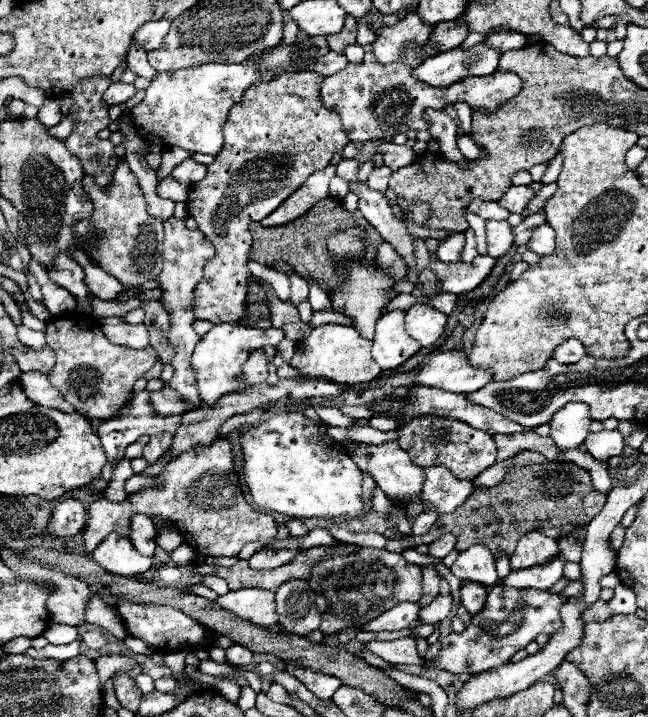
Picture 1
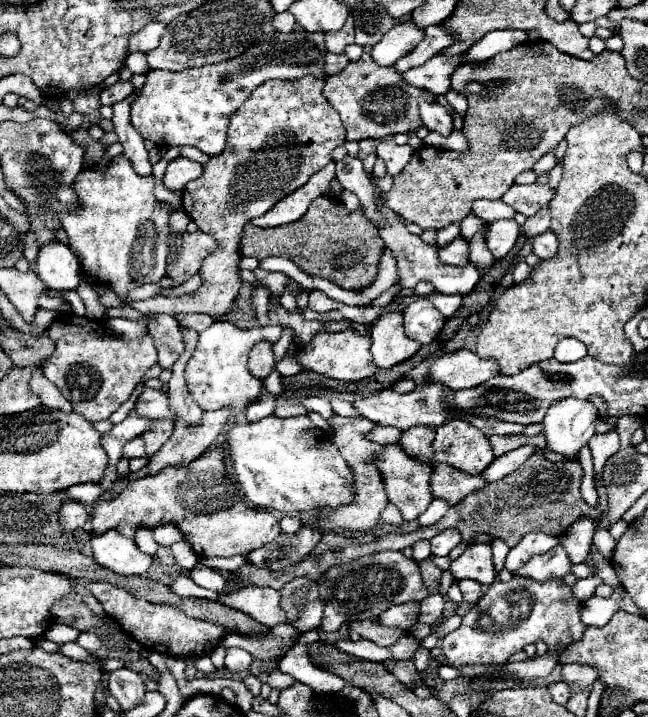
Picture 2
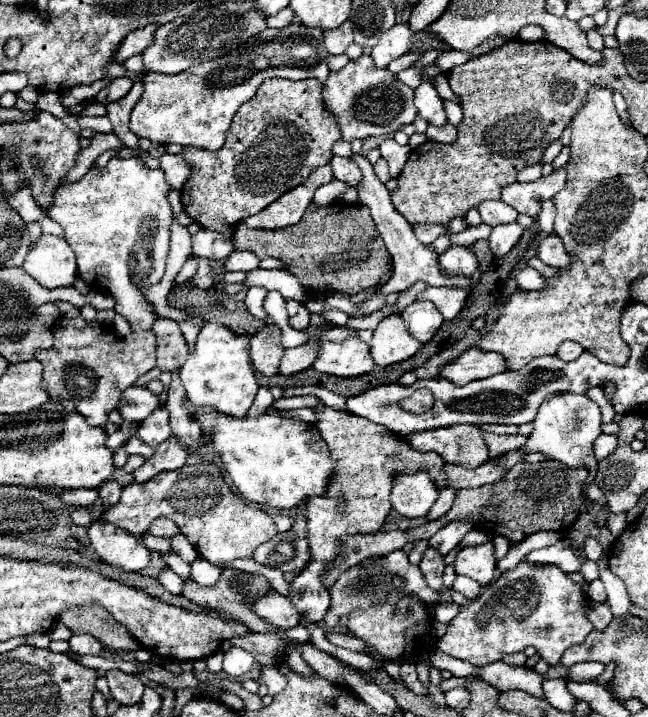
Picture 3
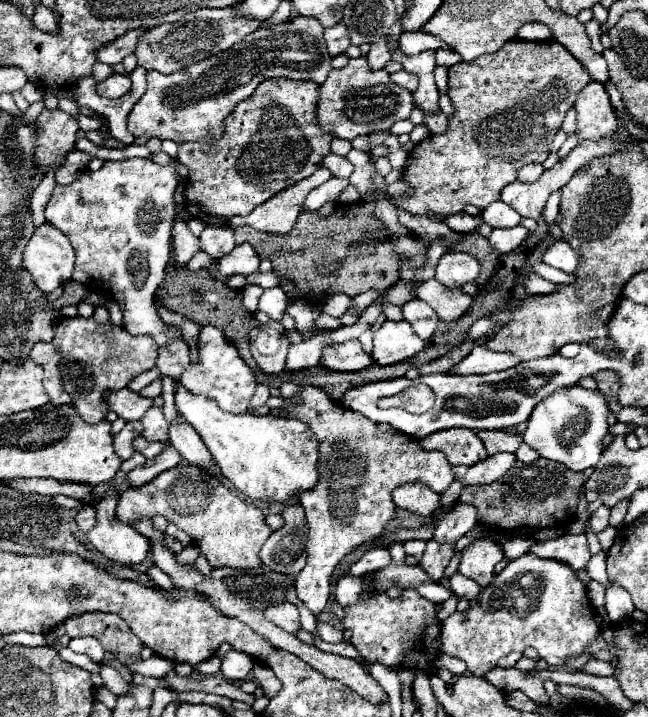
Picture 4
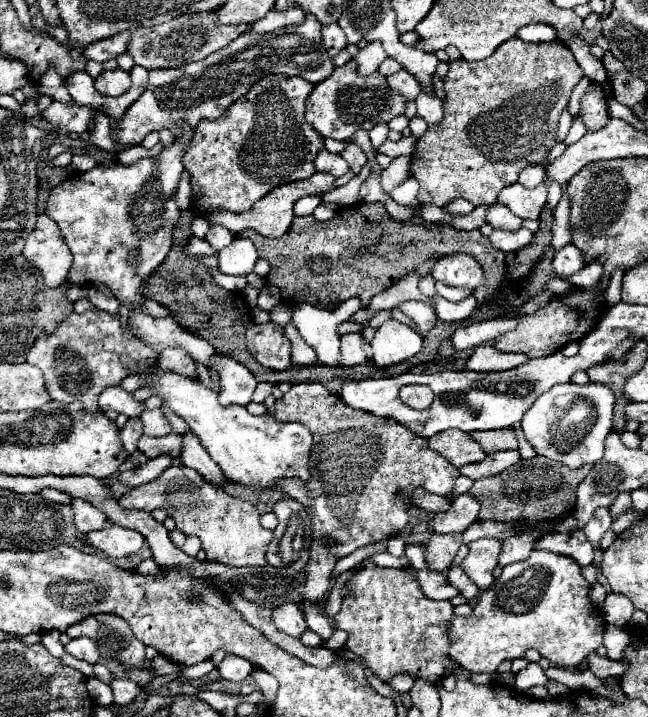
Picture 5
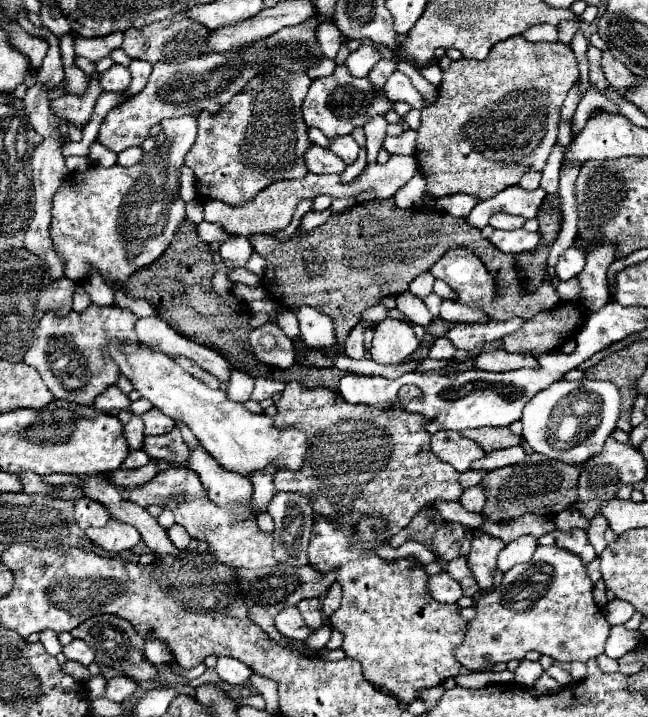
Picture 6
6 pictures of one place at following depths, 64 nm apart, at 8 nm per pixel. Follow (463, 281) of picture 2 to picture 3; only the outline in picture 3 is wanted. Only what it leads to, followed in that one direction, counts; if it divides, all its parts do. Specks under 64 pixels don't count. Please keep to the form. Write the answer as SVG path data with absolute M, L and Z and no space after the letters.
M354 154L352 158L354 158L356 164L360 166L360 170L364 172L364 184L360 184L360 188L358 188L360 204L364 204L364 206L370 208L370 214L372 214L372 218L374 218L374 222L376 222L376 228L378 228L378 234L380 234L380 238L384 240L386 250L388 250L390 256L392 256L392 276L390 276L390 280L382 286L382 290L380 290L378 294L374 294L374 296L388 296L388 294L392 294L392 292L404 292L404 290L408 290L408 288L410 288L414 282L418 282L418 280L422 280L422 282L426 282L426 284L430 284L430 286L438 286L438 288L444 286L444 288L460 288L460 290L470 292L470 288L472 288L472 278L454 276L454 274L444 274L442 268L440 268L440 264L438 264L438 254L434 252L434 248L422 244L422 242L416 238L412 226L404 220L404 216L400 216L400 214L396 212L396 208L392 208L390 192L388 192L386 186L376 178L376 174L374 174L374 170L372 170L372 164L370 164L362 154Z

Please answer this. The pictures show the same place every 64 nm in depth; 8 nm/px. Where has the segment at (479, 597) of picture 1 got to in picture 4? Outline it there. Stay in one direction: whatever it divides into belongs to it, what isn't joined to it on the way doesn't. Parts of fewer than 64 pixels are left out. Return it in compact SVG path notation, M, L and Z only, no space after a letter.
M454 574L450 578L450 588L452 588L452 592L456 596L468 598L468 600L474 600L480 594L480 586L474 580L470 580L470 578L462 576L462 574Z

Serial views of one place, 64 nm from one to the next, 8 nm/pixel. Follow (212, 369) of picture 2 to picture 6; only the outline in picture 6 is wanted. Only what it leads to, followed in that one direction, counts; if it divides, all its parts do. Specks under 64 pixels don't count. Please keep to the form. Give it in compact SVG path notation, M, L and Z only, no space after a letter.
M232 368L226 398L232 402L246 402L246 400L250 400L252 390L254 390L254 378L244 370Z

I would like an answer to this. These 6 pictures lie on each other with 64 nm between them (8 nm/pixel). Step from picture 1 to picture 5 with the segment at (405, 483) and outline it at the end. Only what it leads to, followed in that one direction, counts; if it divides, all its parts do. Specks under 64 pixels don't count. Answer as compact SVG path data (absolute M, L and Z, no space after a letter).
M416 488L412 494L410 494L410 502L424 510L424 512L444 512L450 508L450 502L446 502L444 496L438 496L438 494L428 494L424 488Z

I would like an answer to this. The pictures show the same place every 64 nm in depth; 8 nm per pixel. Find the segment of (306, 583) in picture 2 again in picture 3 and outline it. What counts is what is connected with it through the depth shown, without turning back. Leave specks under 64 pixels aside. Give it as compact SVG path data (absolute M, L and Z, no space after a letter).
M324 404L316 408L316 412L316 428L320 430L320 436L324 436L328 448L332 448L332 456L336 456L336 480L332 480L332 496L312 498L306 504L312 560L302 570L302 574L290 582L288 600L308 622L320 622L328 610L330 596L320 576L324 574L326 566L336 558L336 552L340 552L340 540L354 534L372 534L380 530L388 512L392 510L392 480L402 470L428 472L436 488L444 488L444 480L440 480L440 468L444 468L444 460L440 460L440 456L436 456L434 452L420 454L408 448L408 442L402 436L398 438L386 428L380 428L380 424L372 424L370 420L352 416L350 412L338 412Z

